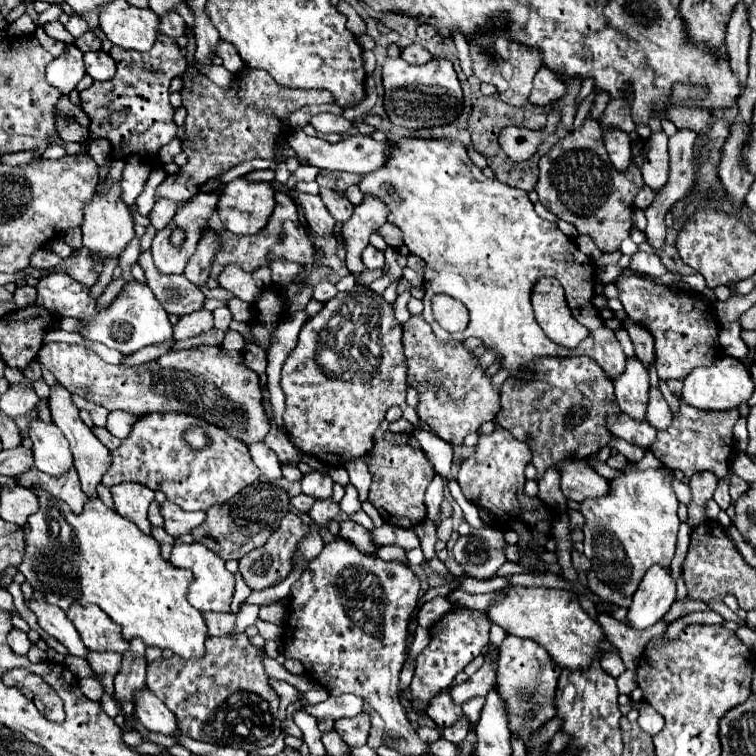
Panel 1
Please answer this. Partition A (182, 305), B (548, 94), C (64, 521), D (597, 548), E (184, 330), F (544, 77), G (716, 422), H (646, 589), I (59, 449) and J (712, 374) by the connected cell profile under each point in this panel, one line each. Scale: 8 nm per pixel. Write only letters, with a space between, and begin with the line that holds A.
A
B F
C
D
E
G
H
I
J

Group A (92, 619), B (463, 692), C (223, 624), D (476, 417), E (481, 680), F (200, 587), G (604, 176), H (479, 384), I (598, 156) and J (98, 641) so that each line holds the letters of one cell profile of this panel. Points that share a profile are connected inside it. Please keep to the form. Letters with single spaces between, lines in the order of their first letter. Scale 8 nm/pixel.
A J
B E
C
D H
F
G I

